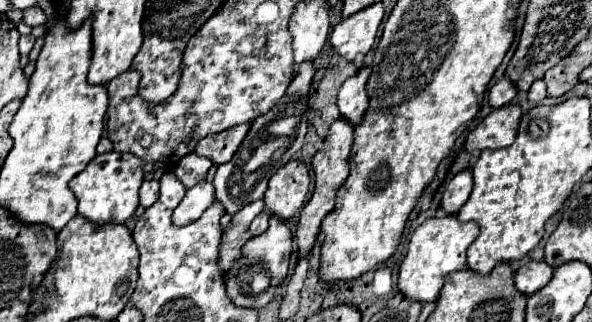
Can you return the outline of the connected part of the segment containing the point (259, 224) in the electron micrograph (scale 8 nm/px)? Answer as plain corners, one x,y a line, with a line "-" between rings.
261,212
261,214
253,220
253,224
249,226
249,230
253,230
253,236
263,234
267,228
269,228
269,214
267,214
267,212

